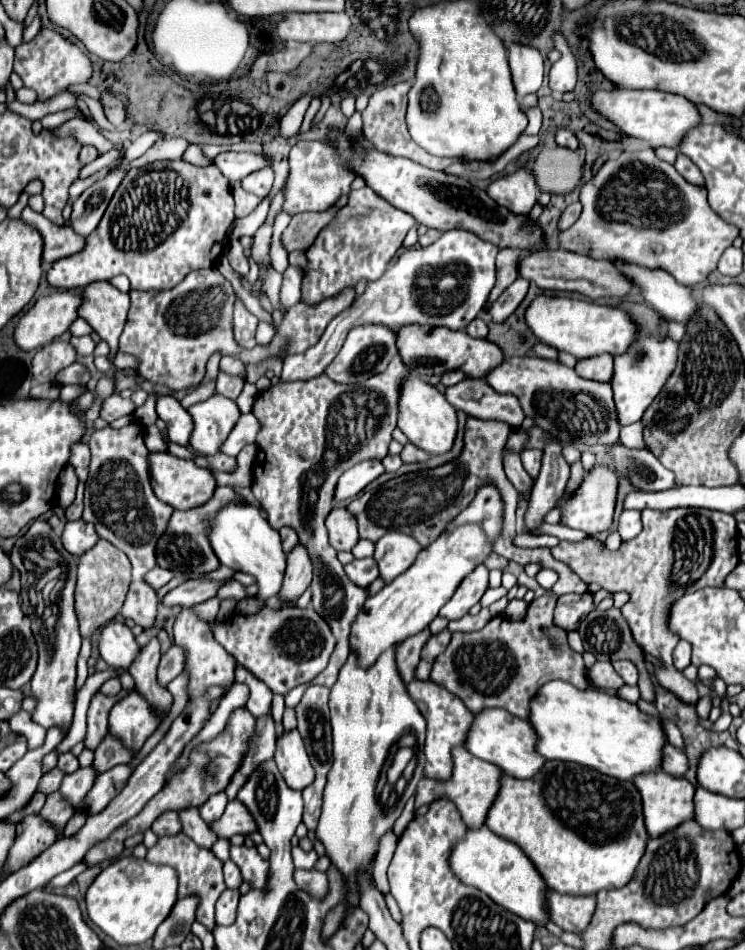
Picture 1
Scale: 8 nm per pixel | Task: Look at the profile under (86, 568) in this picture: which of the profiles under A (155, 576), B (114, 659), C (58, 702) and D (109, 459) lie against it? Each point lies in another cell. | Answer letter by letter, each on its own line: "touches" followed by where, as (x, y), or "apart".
A: apart
B: touches (107, 624)
C: touches (77, 614)
D: touches (131, 570)

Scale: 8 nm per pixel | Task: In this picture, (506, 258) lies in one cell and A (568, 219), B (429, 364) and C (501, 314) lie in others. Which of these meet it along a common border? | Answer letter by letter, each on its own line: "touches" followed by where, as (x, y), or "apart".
A: apart
B: apart
C: touches (500, 294)

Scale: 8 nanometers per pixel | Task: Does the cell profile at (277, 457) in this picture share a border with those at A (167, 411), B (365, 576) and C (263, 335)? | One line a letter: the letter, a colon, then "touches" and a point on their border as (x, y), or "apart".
A: apart
B: touches (351, 580)
C: apart

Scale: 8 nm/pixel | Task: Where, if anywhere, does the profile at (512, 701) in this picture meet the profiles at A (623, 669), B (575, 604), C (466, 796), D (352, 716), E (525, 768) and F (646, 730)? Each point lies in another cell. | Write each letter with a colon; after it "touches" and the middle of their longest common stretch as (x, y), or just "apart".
A: apart
B: touches (553, 617)
C: apart
D: apart
E: touches (503, 709)
F: touches (549, 682)

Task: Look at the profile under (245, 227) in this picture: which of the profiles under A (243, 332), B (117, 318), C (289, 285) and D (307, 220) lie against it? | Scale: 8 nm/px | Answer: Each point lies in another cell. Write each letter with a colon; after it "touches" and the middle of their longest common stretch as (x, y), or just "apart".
A: apart
B: apart
C: apart
D: apart

